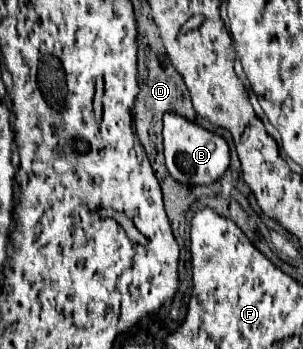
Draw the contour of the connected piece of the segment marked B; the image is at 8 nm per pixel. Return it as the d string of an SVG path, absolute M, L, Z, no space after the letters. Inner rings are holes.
M172 112L164 114L164 160L168 172L174 180L190 186L190 184L212 184L216 182L230 166L230 150L222 136L198 126L196 122L188 122L184 116L176 116Z

